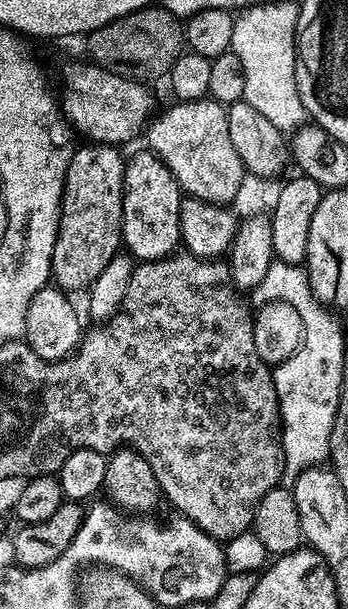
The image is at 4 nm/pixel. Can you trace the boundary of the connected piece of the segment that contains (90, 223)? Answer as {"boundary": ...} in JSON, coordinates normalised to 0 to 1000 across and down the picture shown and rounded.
{"boundary":[[[236,235],[201,253],[178,309],[167,384],[144,427],[149,461],[181,478],[256,476],[261,465],[353,407],[351,322],[365,266],[322,238]]]}

